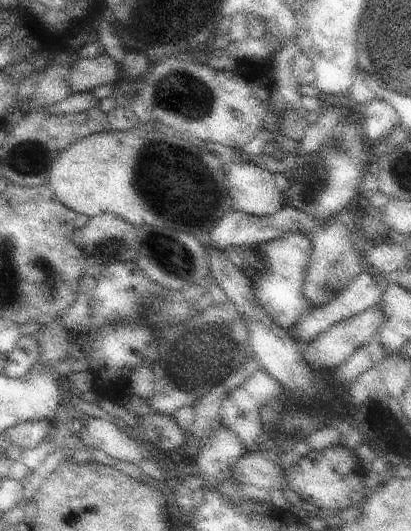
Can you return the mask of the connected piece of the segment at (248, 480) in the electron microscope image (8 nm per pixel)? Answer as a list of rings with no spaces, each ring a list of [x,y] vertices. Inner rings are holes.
[[[246,452],[234,466],[234,480],[244,486],[258,486],[272,494],[290,490],[284,470],[258,452]]]

